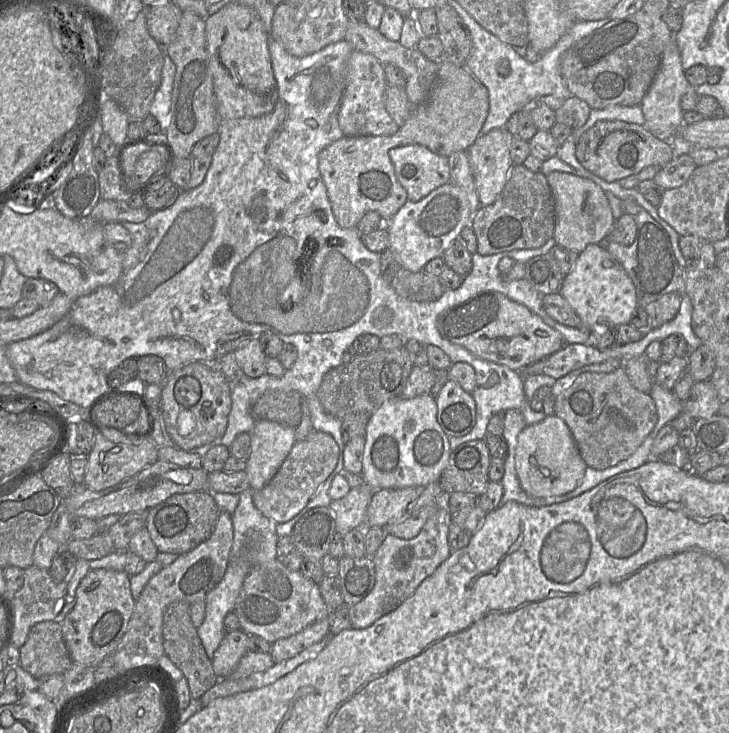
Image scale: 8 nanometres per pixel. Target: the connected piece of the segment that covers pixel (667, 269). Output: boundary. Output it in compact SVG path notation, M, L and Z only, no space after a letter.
M621 201L624 214L633 216L637 224L637 236L629 246L611 241L607 251L621 264L632 280L636 290L637 307L645 309L649 303L668 293L685 294L684 270L675 258L667 231L635 201Z

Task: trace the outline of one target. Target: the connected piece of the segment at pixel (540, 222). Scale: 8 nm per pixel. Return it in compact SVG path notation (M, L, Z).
M522 164L513 165L498 198L492 204L477 209L471 218L470 227L477 240L476 253L482 256L543 246L553 238L555 229L555 201L546 176L542 173L533 173Z

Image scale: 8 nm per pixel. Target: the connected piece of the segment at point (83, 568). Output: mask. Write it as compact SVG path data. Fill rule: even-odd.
M78 558L72 575L64 582L54 581L47 569L35 565L24 569L22 587L8 598L14 619L12 644L20 648L25 643L30 629L39 622L52 620L61 623L74 607L77 587L90 569L90 560Z

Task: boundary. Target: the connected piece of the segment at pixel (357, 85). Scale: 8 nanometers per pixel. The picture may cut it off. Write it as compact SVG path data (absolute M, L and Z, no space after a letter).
M354 50L347 61L345 87L338 109L338 122L344 136L388 136L399 129L385 107L387 85L384 65L372 55Z

